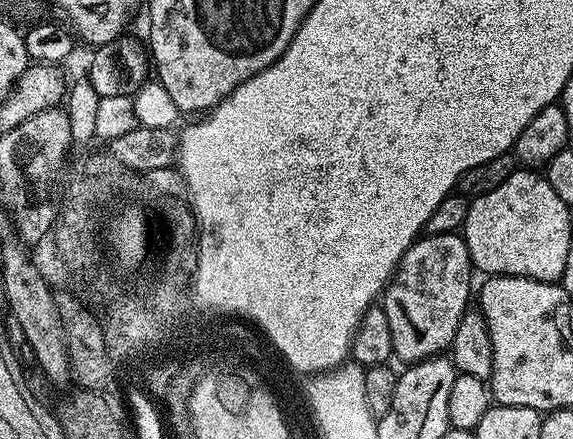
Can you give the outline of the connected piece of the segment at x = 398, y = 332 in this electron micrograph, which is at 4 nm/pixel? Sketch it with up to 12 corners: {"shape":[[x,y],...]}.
{"shape":[[464,235],[414,240],[383,293],[396,359],[452,345],[473,276]]}

